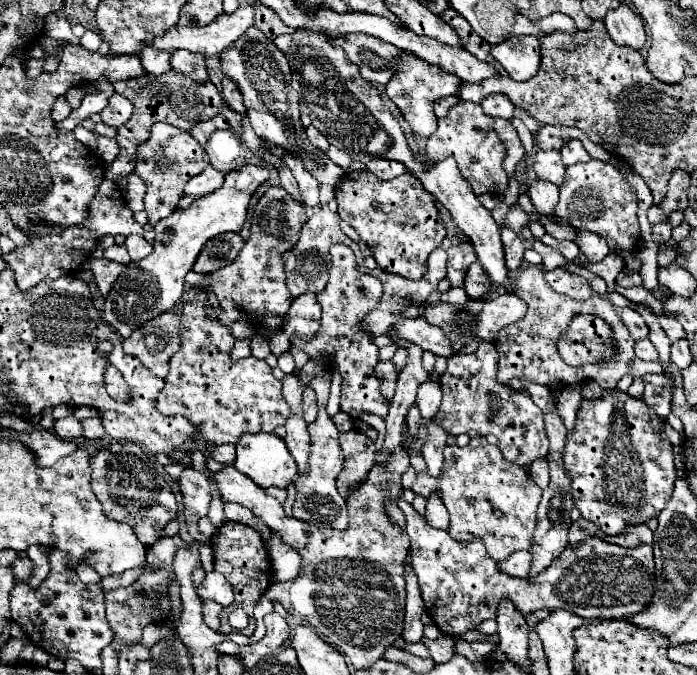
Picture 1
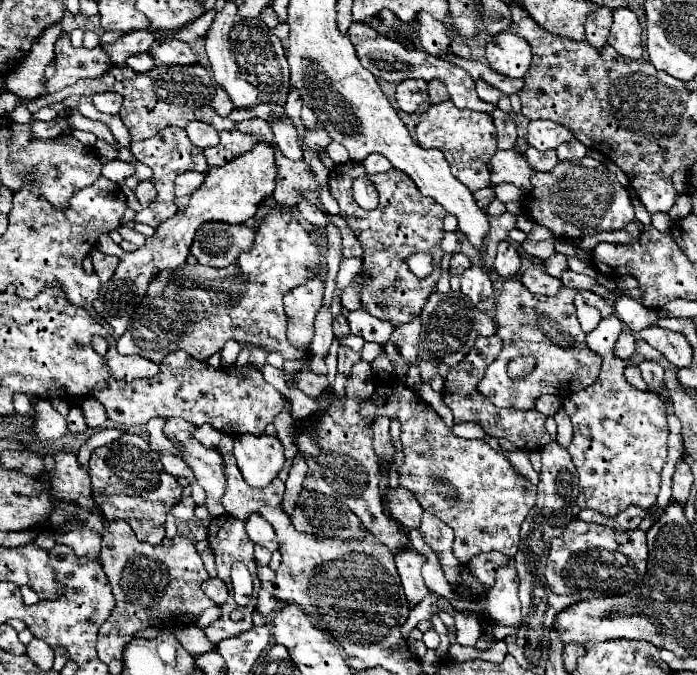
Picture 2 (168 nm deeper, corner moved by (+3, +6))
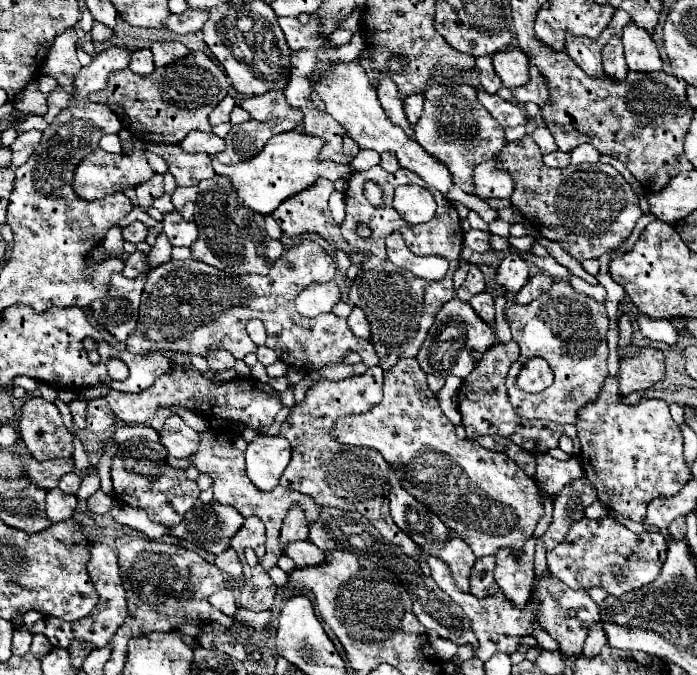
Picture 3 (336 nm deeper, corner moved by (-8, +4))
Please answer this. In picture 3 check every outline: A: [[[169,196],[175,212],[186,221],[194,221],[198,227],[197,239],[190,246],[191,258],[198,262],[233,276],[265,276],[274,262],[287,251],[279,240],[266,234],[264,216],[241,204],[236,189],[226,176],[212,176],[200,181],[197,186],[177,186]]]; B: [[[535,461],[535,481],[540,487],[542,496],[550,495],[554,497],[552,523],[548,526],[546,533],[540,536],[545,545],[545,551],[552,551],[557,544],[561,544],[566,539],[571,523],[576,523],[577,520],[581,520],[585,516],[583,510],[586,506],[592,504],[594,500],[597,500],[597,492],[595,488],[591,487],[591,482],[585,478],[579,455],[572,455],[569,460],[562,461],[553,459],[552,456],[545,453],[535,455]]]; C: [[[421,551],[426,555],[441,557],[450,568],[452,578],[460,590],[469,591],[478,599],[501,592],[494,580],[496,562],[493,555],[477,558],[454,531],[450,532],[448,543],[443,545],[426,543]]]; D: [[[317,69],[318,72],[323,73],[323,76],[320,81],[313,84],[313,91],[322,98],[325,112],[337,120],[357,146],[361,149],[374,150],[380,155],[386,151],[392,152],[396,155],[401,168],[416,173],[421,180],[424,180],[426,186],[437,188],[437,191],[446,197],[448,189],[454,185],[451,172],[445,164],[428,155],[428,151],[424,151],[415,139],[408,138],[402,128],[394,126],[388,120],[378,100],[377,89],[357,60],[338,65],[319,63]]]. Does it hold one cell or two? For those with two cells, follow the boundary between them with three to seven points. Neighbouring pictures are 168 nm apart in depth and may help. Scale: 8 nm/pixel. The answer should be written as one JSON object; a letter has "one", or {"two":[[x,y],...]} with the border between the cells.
{"A":{"two":[[197,186],[194,203],[193,220]]},"B":{"two":[[584,477],[573,480],[554,497]]},"C":{"two":[[477,558],[469,570],[469,590]]},"D":"one"}

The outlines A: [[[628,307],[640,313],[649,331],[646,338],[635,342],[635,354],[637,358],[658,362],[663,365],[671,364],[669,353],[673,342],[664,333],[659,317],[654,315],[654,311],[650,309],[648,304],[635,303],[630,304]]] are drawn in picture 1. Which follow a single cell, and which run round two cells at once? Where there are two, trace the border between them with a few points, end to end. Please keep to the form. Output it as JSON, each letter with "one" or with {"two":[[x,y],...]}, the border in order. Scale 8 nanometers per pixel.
{"A":{"two":[[647,336],[657,350],[660,362]]}}

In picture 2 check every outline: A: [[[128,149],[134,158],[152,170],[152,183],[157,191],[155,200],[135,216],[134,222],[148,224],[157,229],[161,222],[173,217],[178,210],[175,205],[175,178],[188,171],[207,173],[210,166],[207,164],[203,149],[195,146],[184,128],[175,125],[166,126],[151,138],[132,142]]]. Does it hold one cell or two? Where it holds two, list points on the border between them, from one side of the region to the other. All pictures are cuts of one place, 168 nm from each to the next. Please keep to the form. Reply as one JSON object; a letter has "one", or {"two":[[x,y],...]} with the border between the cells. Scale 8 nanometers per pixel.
{"A":"one"}

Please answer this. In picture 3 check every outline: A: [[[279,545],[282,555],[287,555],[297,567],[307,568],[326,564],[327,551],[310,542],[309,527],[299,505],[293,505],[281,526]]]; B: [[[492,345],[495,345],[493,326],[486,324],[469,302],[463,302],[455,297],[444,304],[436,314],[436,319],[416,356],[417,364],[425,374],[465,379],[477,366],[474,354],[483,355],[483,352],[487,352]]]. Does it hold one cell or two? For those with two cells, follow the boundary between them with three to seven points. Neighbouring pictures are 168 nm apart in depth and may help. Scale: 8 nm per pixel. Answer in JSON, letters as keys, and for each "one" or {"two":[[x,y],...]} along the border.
{"A":{"two":[[308,539],[291,541],[284,548],[285,554]]},"B":"one"}

